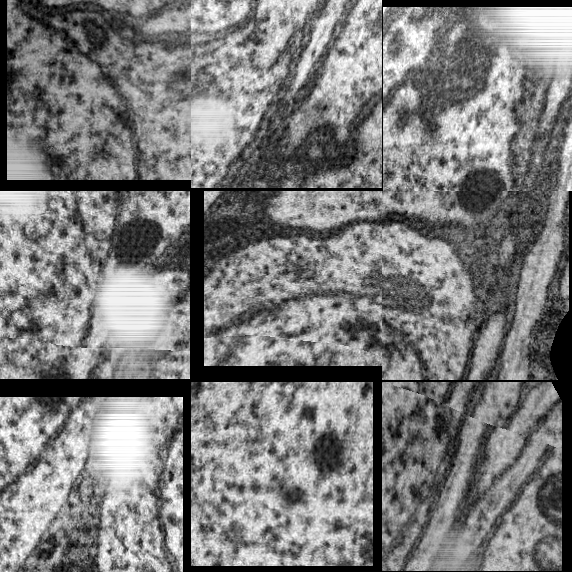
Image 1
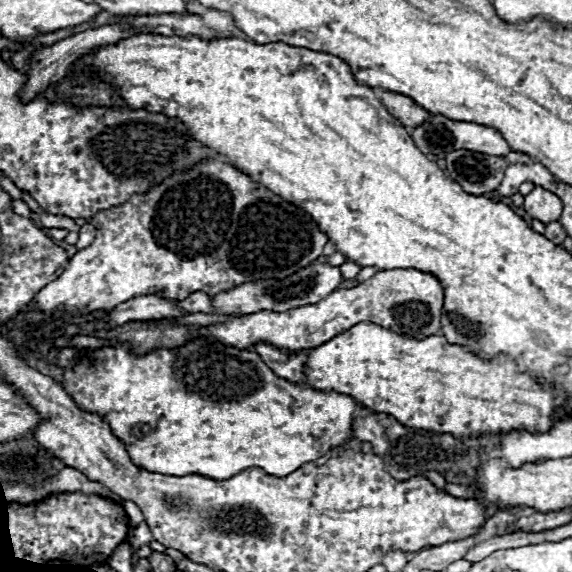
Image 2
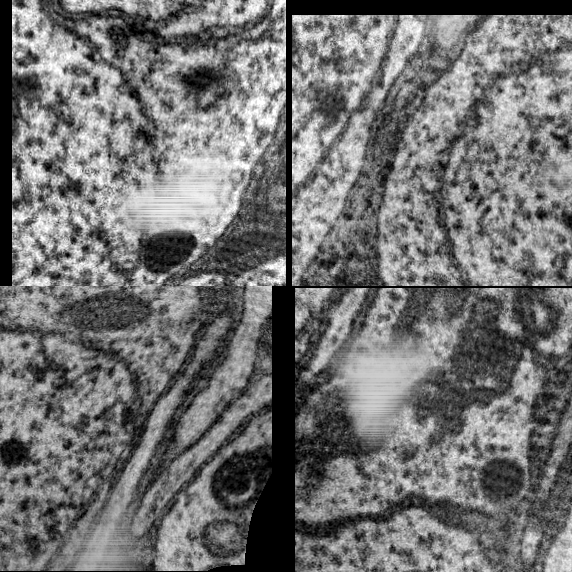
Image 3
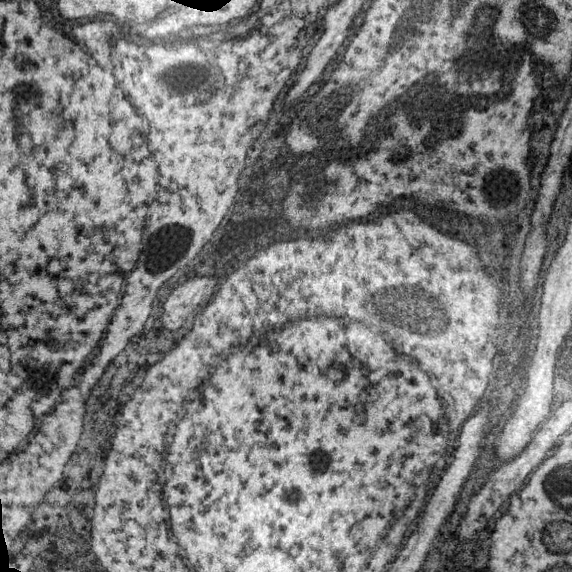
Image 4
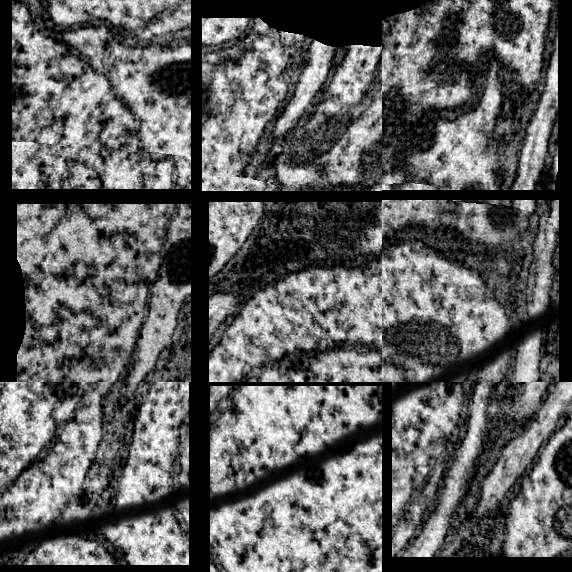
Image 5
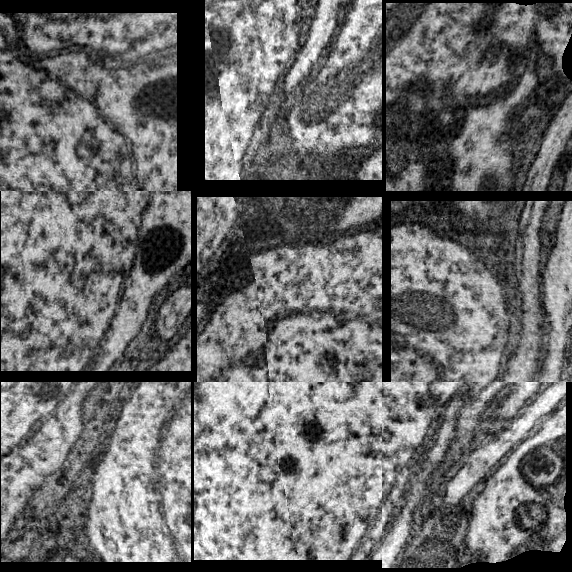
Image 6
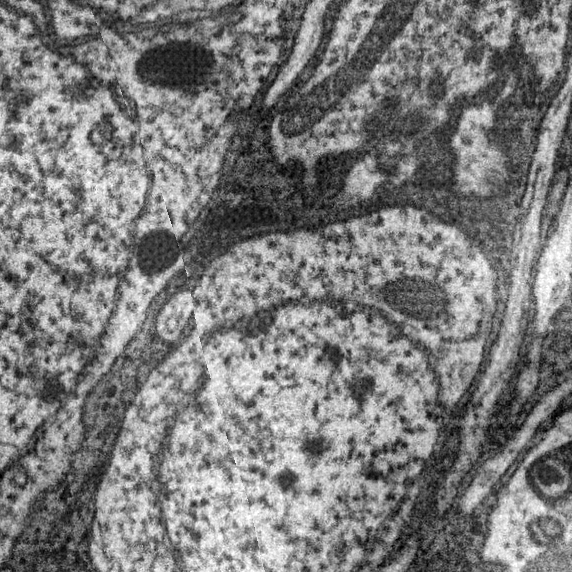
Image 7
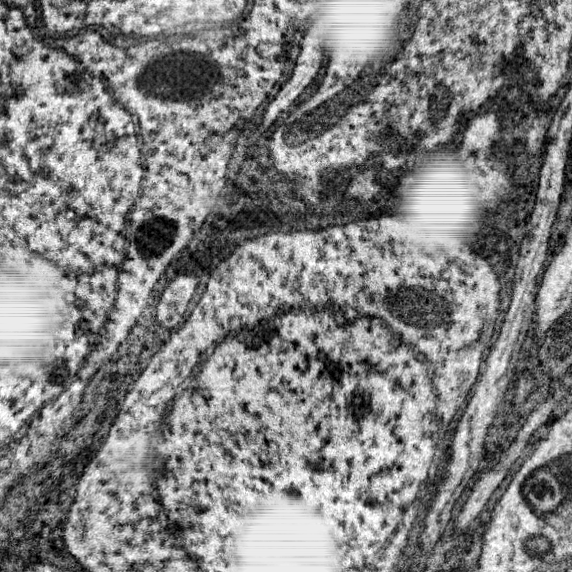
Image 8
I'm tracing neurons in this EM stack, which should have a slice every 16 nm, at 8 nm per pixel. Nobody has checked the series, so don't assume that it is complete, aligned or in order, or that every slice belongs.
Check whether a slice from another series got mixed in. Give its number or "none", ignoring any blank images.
2

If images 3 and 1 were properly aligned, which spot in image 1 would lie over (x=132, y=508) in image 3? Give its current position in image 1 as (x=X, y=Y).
(x=455, y=531)

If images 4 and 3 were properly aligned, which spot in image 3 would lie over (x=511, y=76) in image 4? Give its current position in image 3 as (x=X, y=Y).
(x=513, y=373)

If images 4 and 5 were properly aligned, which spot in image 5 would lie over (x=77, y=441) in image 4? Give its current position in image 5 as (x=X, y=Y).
(x=98, y=449)

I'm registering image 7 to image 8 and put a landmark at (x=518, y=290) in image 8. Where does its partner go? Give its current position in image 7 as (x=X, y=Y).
(x=514, y=279)

